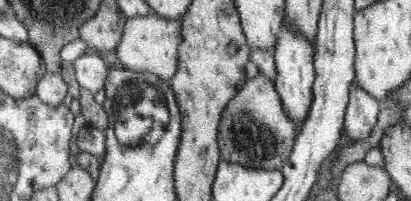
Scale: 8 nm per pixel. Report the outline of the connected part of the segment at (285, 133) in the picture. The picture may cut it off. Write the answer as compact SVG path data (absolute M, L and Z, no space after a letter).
M258 74L240 88L223 111L219 127L222 159L259 170L280 170L292 156L296 133L296 122L284 110L275 81Z

